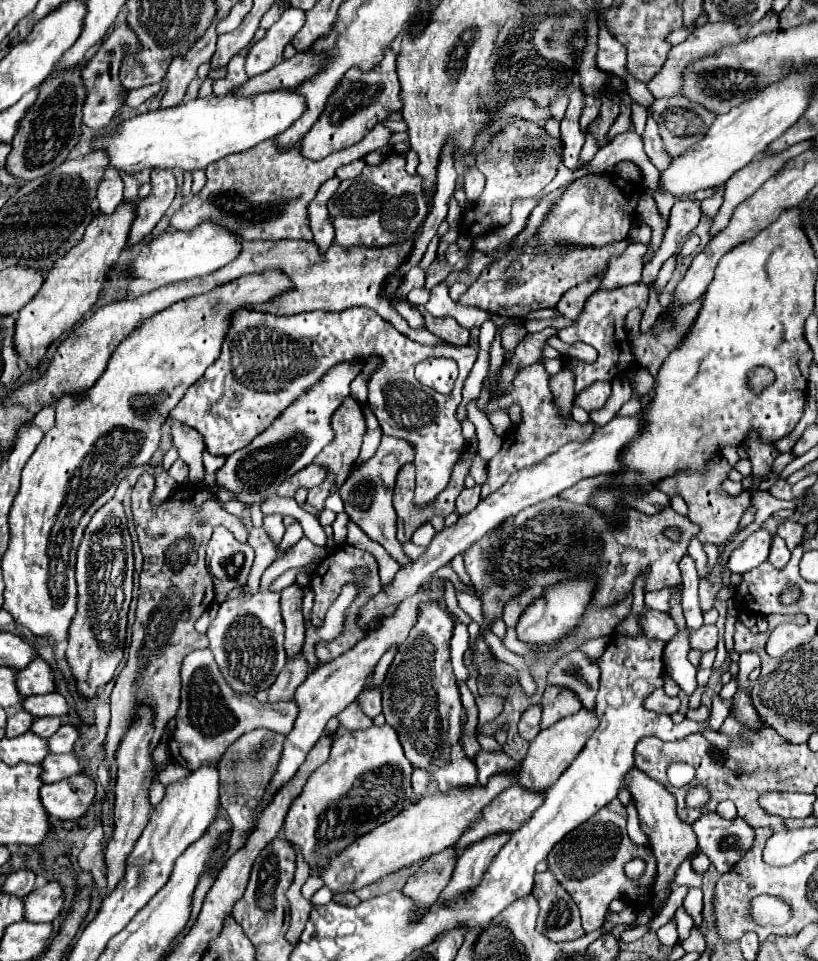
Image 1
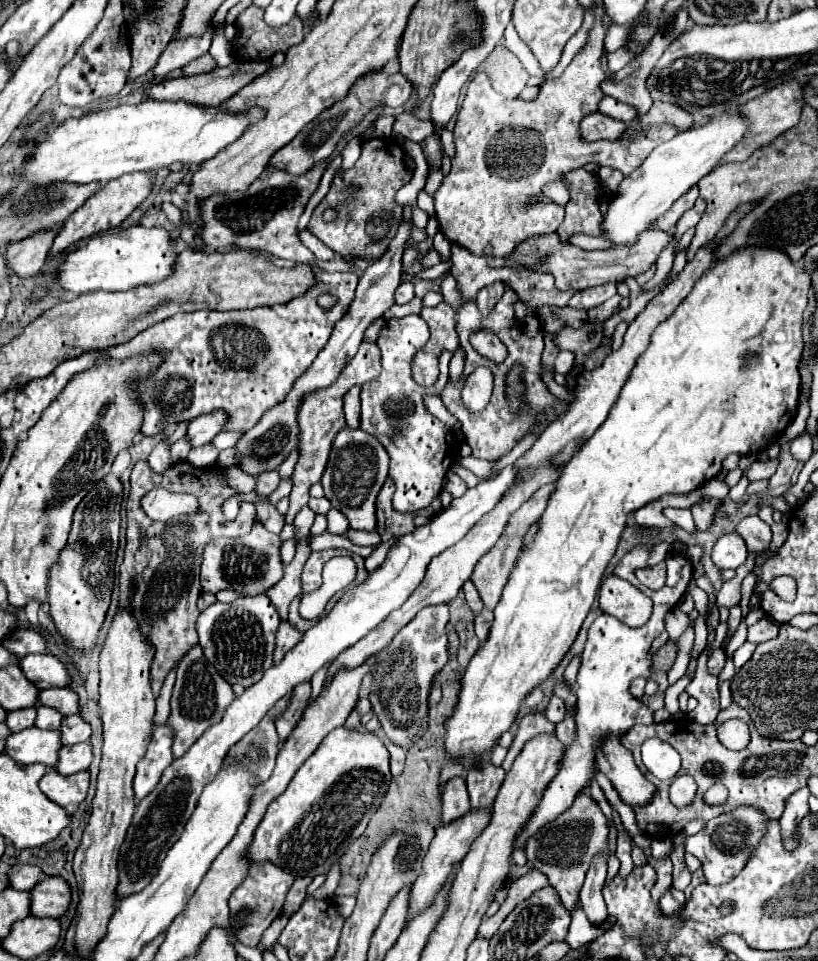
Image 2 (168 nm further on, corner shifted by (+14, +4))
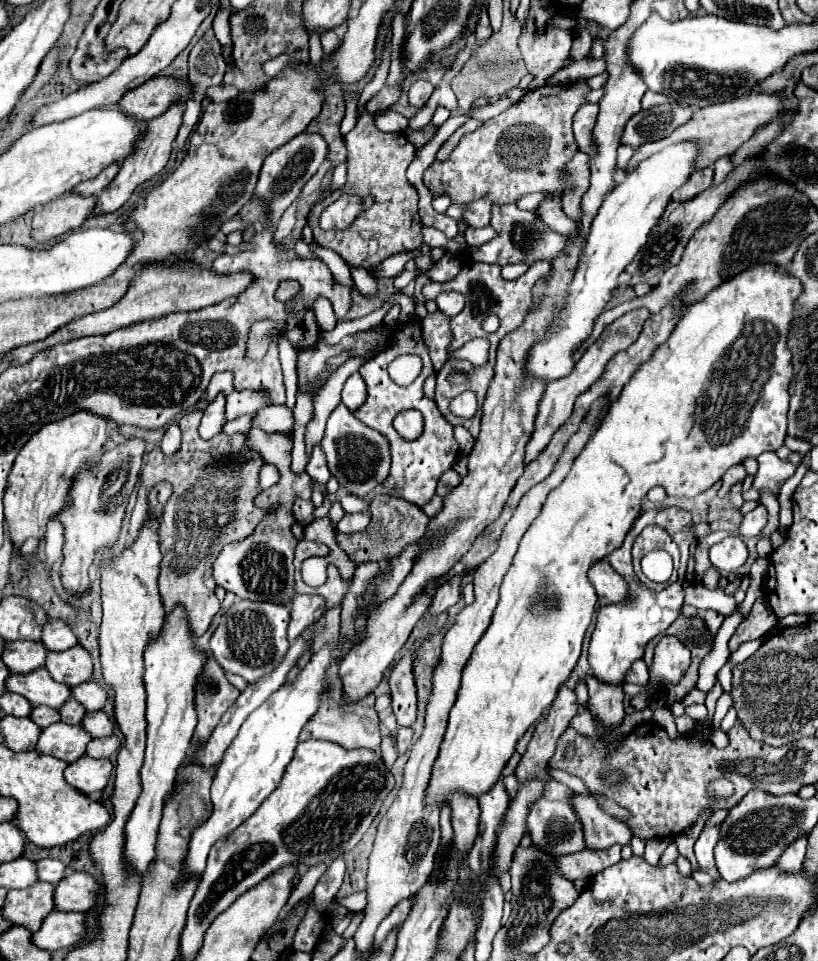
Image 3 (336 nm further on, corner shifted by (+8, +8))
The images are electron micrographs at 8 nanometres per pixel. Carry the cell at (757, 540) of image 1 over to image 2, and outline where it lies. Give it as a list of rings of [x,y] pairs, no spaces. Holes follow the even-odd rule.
[[[738,533],[722,535],[714,549],[712,549],[712,561],[718,569],[738,569],[748,559],[748,549],[744,539]]]

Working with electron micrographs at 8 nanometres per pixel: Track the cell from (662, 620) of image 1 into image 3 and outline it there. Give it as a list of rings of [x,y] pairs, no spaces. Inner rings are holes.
[[[604,559],[590,567],[588,579],[594,585],[600,605],[620,603],[628,597],[628,591],[624,591],[624,581],[620,579],[620,575],[616,575],[616,571],[612,571],[612,567]]]

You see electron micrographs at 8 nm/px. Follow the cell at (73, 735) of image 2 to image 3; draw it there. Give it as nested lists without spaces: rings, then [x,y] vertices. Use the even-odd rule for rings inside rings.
[[[92,711],[84,717],[84,723],[82,723],[90,735],[94,737],[106,737],[106,735],[112,735],[114,733],[114,719],[110,715],[106,715],[104,711]]]

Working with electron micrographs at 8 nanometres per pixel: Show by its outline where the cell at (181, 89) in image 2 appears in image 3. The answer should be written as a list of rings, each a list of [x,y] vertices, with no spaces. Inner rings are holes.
[[[156,75],[136,89],[130,89],[116,107],[138,121],[150,121],[156,115],[162,115],[172,101],[186,101],[190,87],[188,79]]]

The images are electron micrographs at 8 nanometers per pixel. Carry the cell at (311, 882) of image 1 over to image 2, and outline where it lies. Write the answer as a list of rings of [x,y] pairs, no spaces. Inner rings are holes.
[[[296,877],[296,881],[292,883],[288,895],[286,895],[286,901],[284,901],[284,913],[286,915],[292,915],[304,901],[306,897],[306,887],[310,885],[310,877]]]

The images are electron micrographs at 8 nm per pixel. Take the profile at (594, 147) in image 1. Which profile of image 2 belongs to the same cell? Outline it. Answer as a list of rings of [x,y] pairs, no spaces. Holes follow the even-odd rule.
[[[561,180],[548,182],[543,187],[544,193],[560,206],[565,206],[570,199],[569,191]]]

